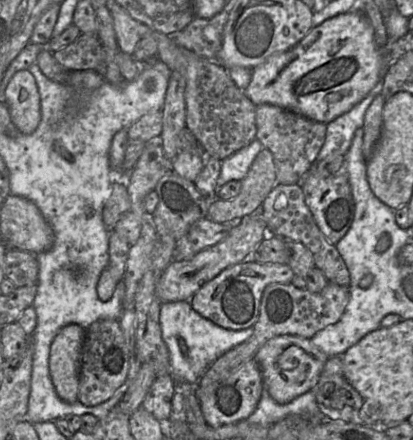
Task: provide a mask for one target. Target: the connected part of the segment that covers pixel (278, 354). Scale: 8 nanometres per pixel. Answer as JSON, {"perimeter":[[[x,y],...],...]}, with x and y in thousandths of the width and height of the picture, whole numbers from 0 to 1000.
{"perimeter":[[[680,761],[649,773],[620,802],[617,816],[637,857],[637,877],[673,918],[695,918],[753,889],[768,873],[785,830],[799,811],[770,793],[753,770]]]}

